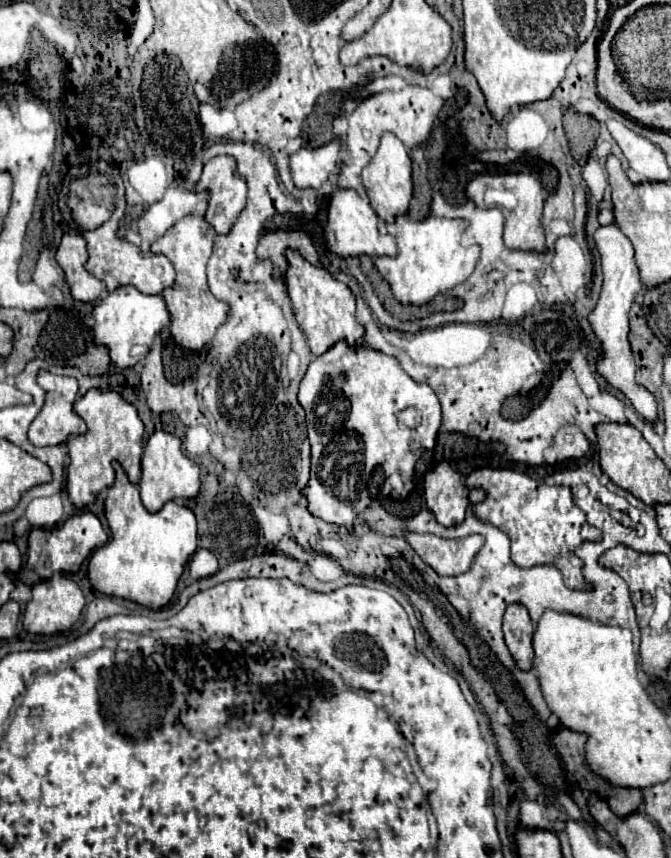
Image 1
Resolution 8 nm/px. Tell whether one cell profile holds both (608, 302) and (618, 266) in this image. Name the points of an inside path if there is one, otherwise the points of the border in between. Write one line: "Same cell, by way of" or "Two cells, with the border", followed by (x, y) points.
Same cell, by way of (613, 284)

